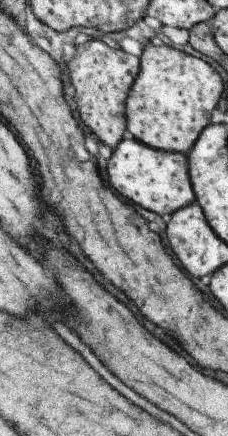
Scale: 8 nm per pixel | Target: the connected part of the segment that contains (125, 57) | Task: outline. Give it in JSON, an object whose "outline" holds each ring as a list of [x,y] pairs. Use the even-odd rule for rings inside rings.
{"outline":[[[91,40],[76,47],[74,58],[67,63],[71,83],[75,87],[75,101],[81,121],[112,149],[115,149],[125,131],[125,101],[139,73],[140,58],[122,49],[112,49],[101,40]]]}

